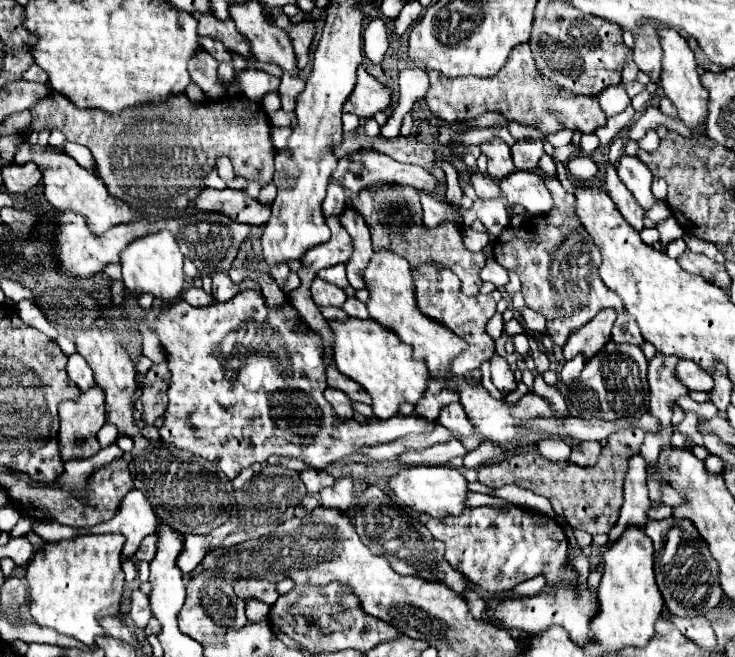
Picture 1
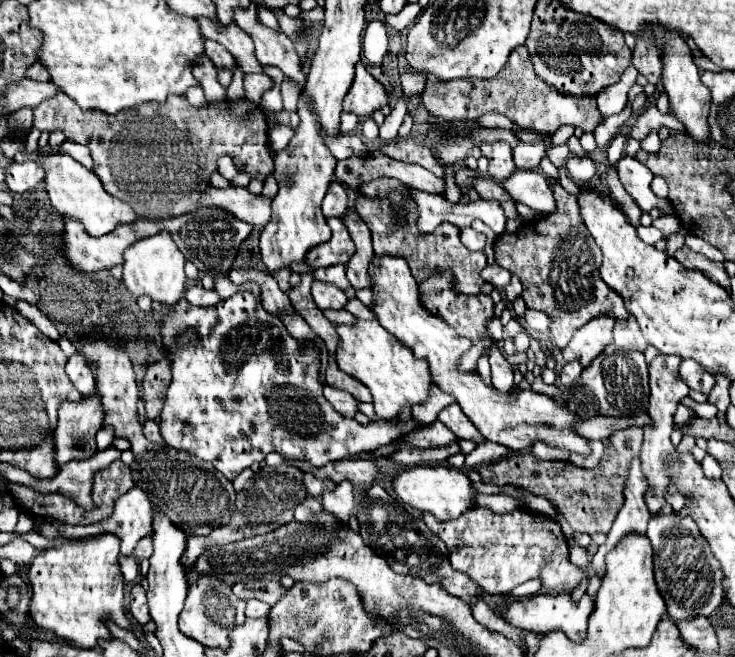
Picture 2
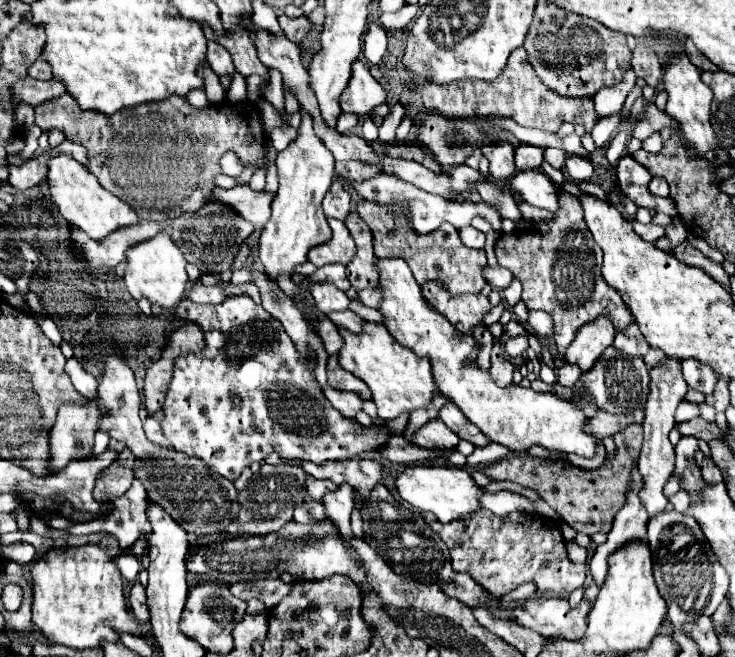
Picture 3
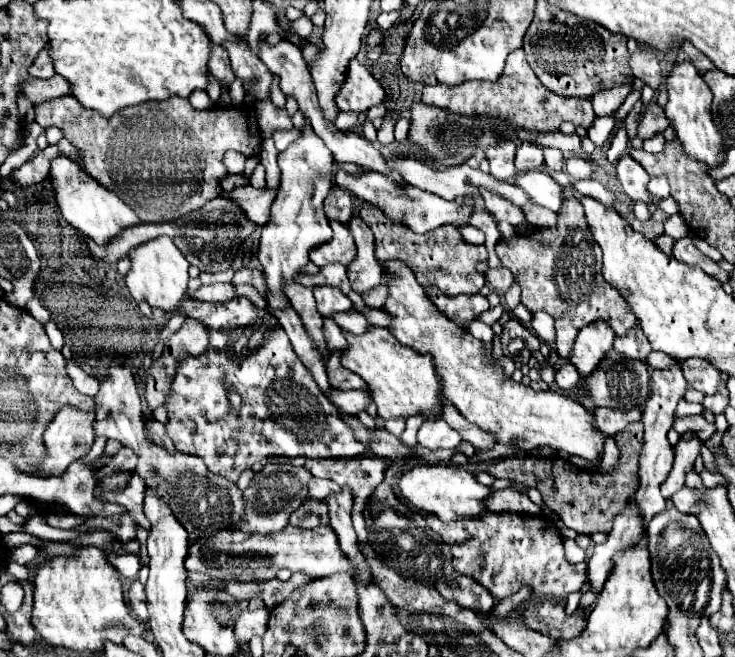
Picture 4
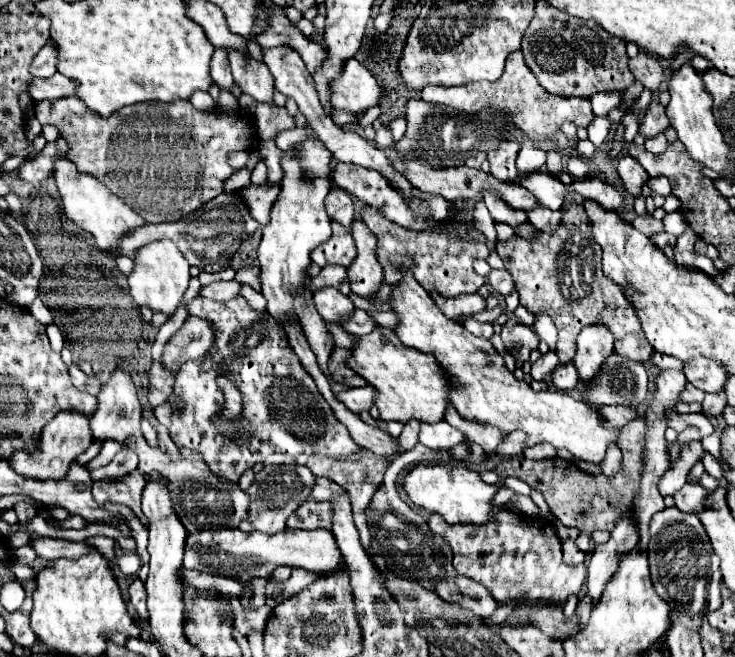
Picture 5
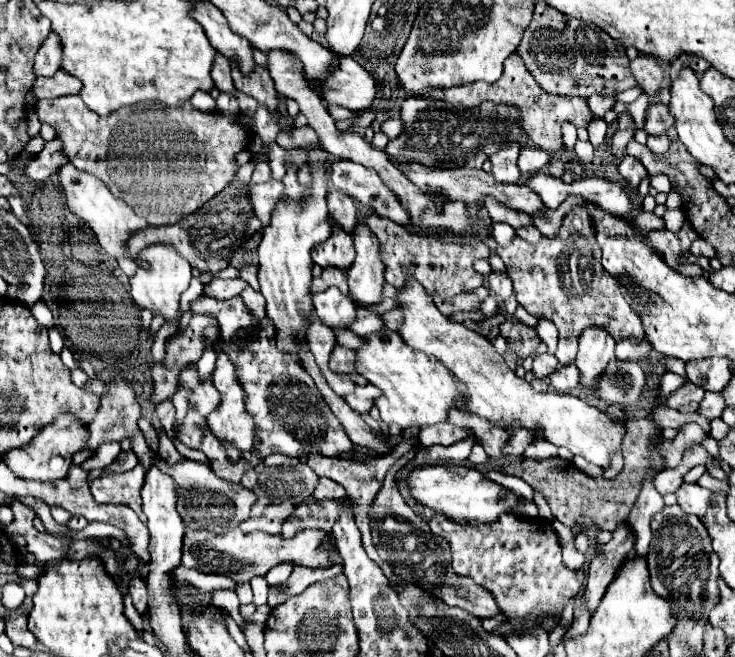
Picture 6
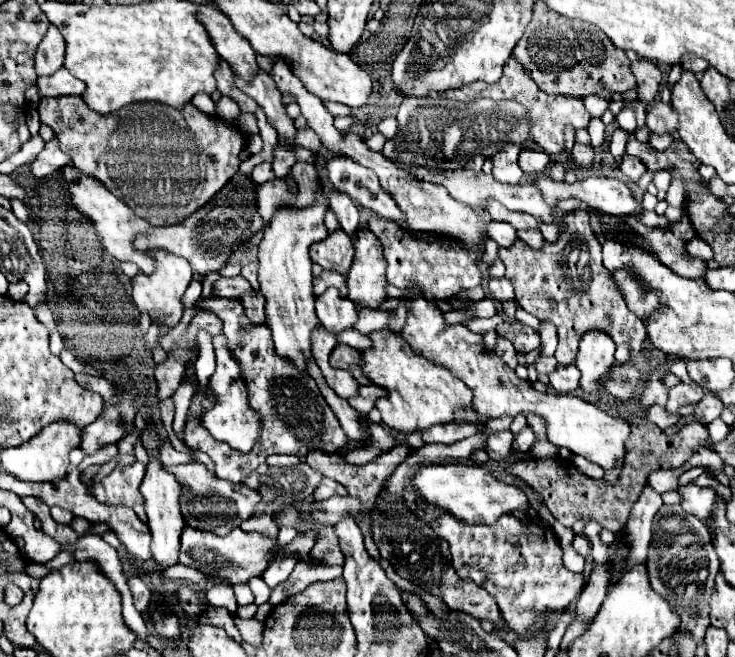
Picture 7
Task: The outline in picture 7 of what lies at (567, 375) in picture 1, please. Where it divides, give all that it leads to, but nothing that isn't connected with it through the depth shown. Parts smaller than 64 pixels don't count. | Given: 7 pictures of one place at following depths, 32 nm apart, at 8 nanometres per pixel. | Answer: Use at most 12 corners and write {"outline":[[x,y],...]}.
{"outline":[[558,366],[550,374],[550,386],[558,394],[578,388],[580,370]]}

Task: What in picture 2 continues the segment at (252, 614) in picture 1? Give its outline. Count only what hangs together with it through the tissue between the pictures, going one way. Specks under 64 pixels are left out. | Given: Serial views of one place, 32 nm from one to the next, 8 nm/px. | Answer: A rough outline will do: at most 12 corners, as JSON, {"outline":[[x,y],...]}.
{"outline":[[260,600],[246,602],[246,616],[266,616],[268,608]]}

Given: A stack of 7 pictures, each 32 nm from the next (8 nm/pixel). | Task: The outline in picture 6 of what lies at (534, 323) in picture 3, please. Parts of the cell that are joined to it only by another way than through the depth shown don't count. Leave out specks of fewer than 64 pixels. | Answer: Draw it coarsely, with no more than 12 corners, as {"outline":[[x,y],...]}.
{"outline":[[546,320],[536,332],[546,344],[546,352],[556,352],[558,332],[556,326]]}

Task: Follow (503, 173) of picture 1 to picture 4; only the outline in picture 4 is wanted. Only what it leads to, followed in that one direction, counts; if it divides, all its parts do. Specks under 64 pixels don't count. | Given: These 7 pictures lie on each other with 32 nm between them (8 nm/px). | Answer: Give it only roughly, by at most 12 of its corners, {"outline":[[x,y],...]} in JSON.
{"outline":[[512,140],[486,150],[490,174],[498,180],[516,178],[516,150]]}

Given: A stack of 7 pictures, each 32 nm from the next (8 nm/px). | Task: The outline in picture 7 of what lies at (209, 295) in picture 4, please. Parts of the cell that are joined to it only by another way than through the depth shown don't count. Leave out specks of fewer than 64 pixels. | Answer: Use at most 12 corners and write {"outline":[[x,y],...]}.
{"outline":[[244,276],[220,278],[212,294],[238,300],[252,286]]}

